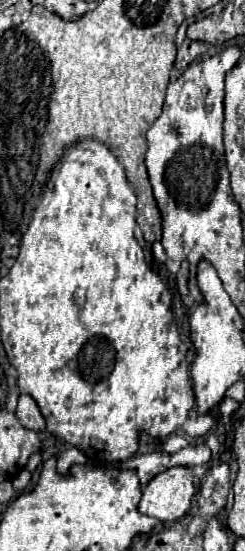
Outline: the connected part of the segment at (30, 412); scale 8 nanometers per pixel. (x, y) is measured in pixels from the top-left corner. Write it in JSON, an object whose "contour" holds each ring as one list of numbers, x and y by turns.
{"contour":[[19,396,17,418,29,430,35,430,35,432,43,432,45,430,45,420,43,420,35,400,31,400,31,396]]}

